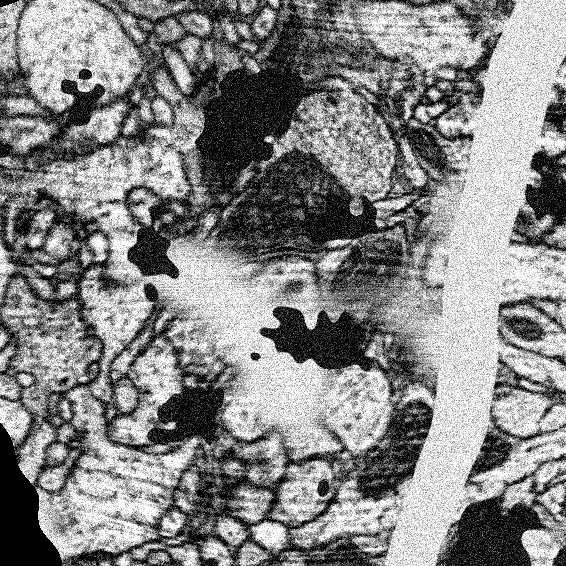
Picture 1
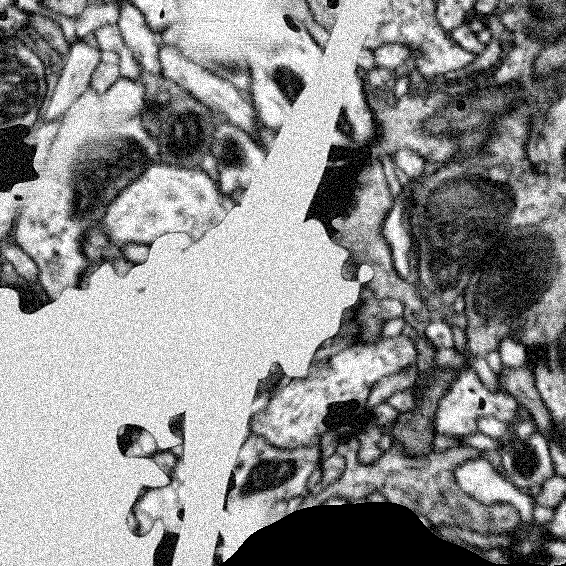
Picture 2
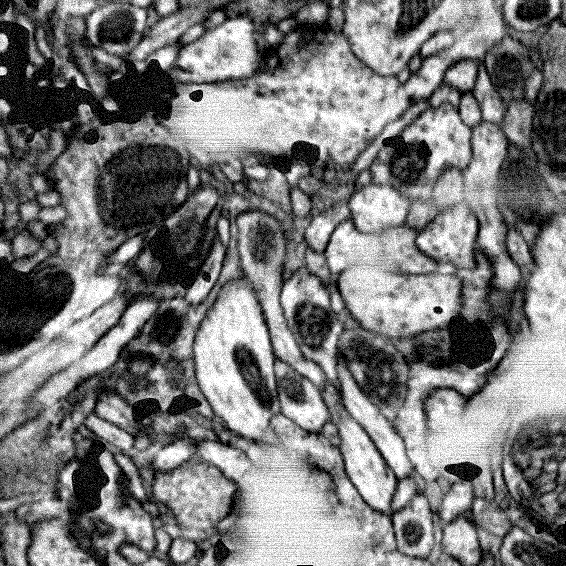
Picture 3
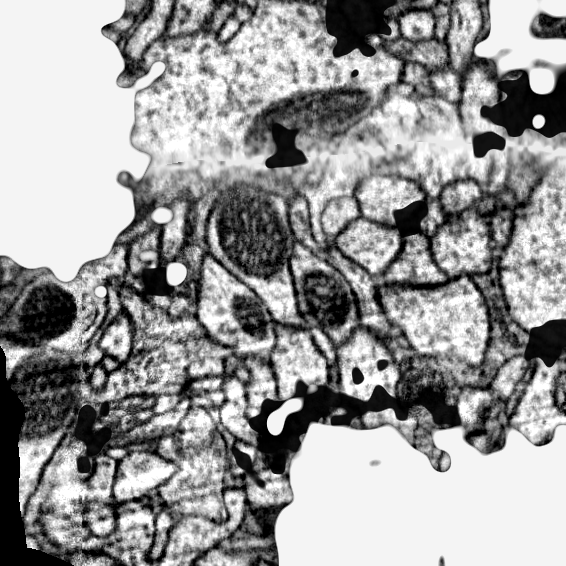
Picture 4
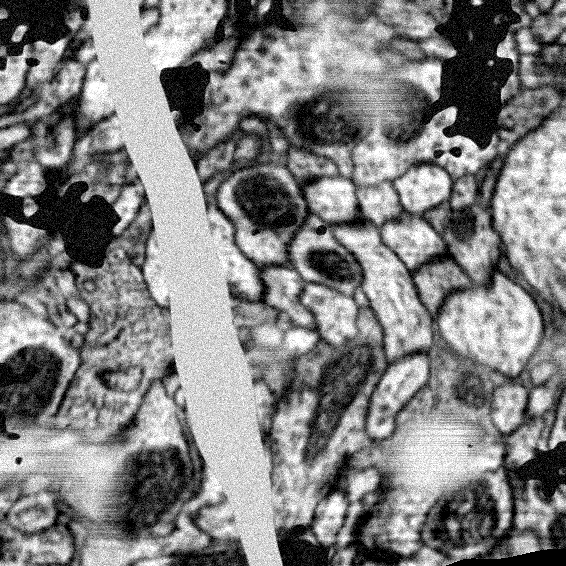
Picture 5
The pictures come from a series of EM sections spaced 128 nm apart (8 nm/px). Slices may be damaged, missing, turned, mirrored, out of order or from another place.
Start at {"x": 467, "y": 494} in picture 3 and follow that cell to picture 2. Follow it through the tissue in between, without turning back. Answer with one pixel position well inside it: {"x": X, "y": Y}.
{"x": 81, "y": 63}

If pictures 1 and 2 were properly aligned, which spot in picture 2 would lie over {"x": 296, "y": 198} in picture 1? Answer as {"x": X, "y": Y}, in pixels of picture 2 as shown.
{"x": 461, "y": 220}

